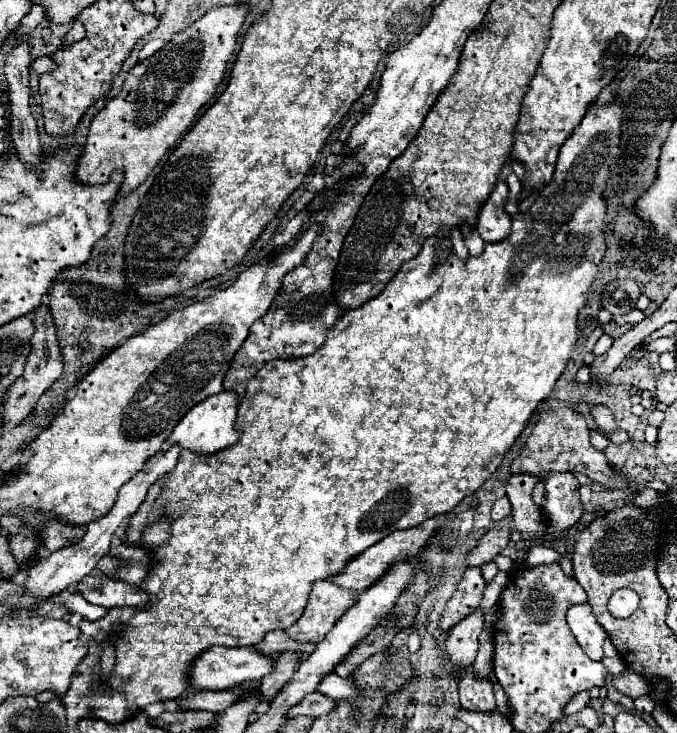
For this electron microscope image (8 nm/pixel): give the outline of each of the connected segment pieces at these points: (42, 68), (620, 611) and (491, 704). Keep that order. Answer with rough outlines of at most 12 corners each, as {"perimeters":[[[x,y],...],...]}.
{"perimeters":[[[49,56],[36,59],[30,70],[42,74],[56,65]],[[617,589],[607,609],[615,617],[629,617],[639,605],[631,589]],[[473,667],[459,675],[461,707],[495,711],[491,683],[477,681]]]}

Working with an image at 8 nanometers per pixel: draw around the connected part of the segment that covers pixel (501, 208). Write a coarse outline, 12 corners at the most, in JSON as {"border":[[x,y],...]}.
{"border":[[507,185],[485,201],[477,219],[477,233],[485,243],[497,243],[511,233],[505,213]]}

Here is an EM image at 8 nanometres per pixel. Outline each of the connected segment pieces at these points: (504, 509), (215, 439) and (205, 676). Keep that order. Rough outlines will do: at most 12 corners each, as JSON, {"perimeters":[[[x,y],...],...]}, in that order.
{"perimeters":[[[507,497],[497,499],[491,509],[493,521],[503,521],[511,515]],[[233,391],[197,403],[177,423],[173,445],[197,455],[231,447],[237,403]],[[253,647],[201,653],[191,685],[223,691],[259,681],[273,659]]]}

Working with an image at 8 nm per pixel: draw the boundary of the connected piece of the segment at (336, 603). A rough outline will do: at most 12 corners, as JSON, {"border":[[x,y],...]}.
{"border":[[315,581],[303,619],[287,629],[319,643],[353,607],[357,593]]}

